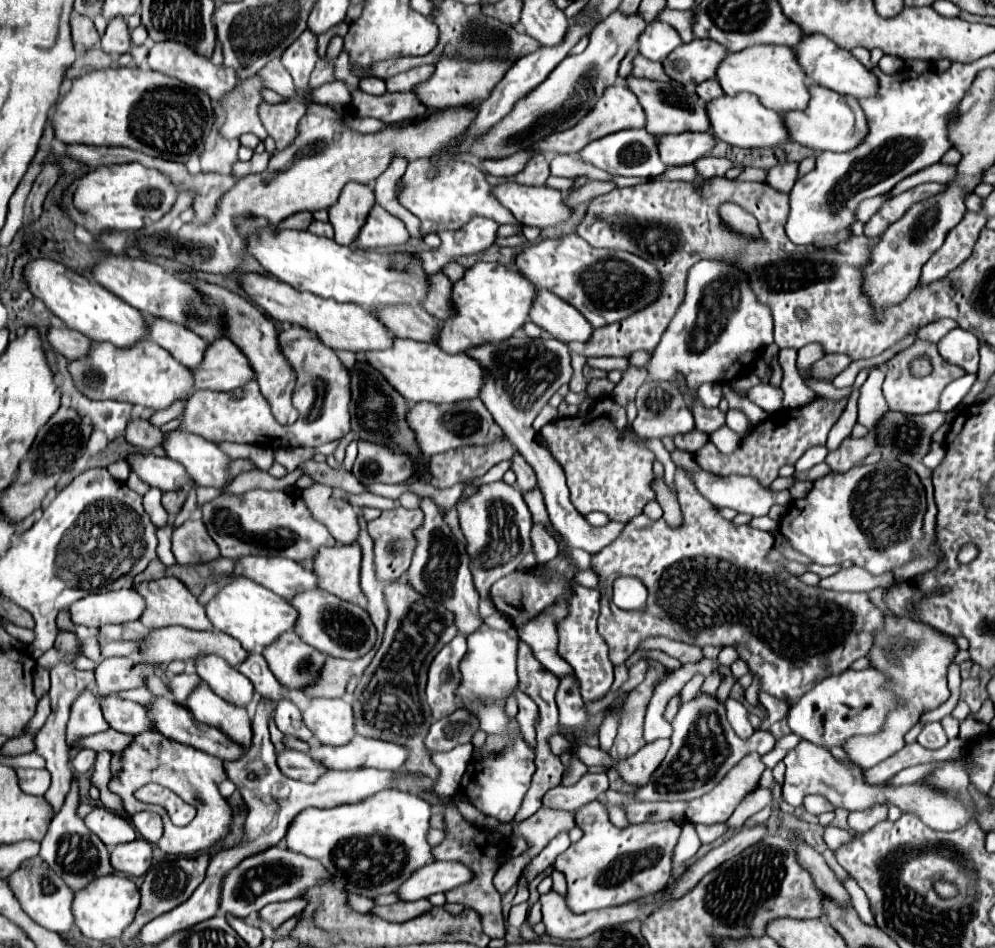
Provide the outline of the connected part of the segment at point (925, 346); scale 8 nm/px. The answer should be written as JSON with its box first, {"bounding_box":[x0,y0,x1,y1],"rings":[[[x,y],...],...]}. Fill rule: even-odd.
{"bounding_box":[883,340,965,414],"rings":[[[915,340],[913,346],[909,346],[907,350],[899,352],[897,356],[893,356],[889,362],[887,362],[887,380],[883,382],[883,396],[889,404],[889,410],[893,412],[903,412],[903,414],[927,414],[927,412],[933,412],[937,410],[937,404],[939,404],[939,394],[943,392],[943,388],[965,376],[965,370],[955,366],[955,364],[949,364],[941,358],[941,354],[937,352],[937,346],[927,342],[927,340]],[[927,354],[931,358],[931,364],[933,364],[933,372],[929,376],[923,376],[923,378],[913,378],[909,374],[909,362],[917,356],[923,356]]]}

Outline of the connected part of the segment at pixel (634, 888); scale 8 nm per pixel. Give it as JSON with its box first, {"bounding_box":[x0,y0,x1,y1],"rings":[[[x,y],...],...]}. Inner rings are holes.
{"bounding_box":[555,806,681,914],"rings":[[[583,806],[575,816],[577,826],[583,830],[583,838],[575,844],[571,844],[557,860],[555,868],[565,874],[567,880],[567,908],[575,914],[601,910],[609,906],[619,906],[625,902],[631,902],[635,898],[641,898],[645,894],[653,894],[661,888],[665,888],[667,880],[671,878],[671,860],[673,860],[673,848],[679,840],[681,826],[675,822],[645,822],[645,824],[629,824],[627,828],[617,828],[609,820],[591,820],[591,806]]]}

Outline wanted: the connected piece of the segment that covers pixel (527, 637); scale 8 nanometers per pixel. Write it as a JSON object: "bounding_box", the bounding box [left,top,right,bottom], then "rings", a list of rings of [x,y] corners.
{"bounding_box":[517,606,573,676],"rings":[[[553,606],[529,624],[517,630],[519,638],[527,642],[535,658],[556,676],[573,674],[573,668],[557,654],[557,622],[565,616],[565,606]]]}

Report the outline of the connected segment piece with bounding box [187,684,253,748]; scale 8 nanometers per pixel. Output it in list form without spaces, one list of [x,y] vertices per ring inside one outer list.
[[[201,684],[189,696],[187,708],[191,710],[191,714],[199,722],[223,730],[225,736],[229,736],[231,742],[237,742],[241,748],[251,746],[253,732],[251,732],[249,712],[245,708],[239,708],[239,706],[225,702],[223,698],[213,694],[213,690],[209,690],[209,686]]]

